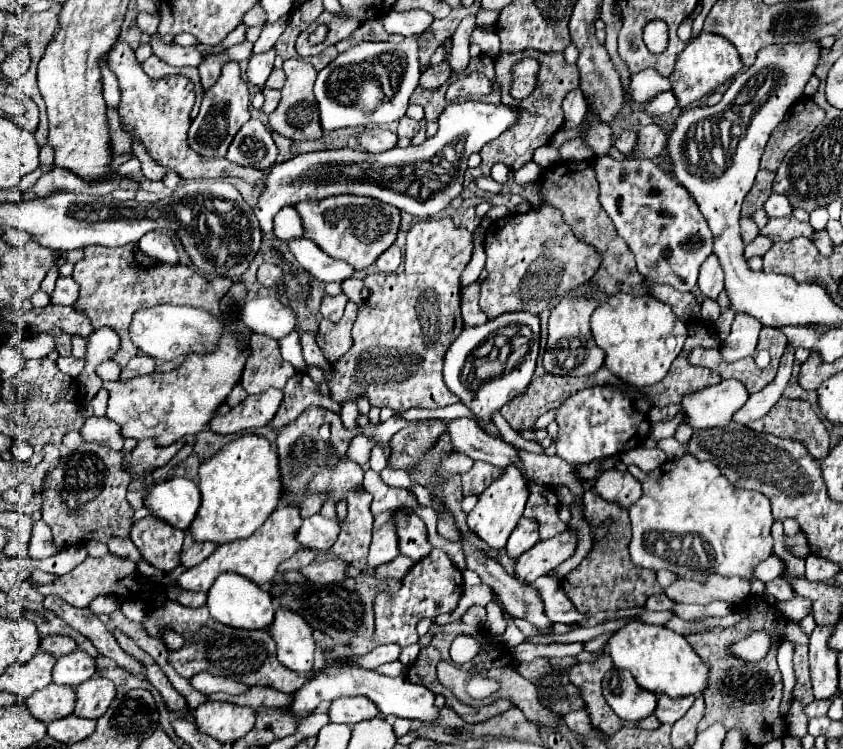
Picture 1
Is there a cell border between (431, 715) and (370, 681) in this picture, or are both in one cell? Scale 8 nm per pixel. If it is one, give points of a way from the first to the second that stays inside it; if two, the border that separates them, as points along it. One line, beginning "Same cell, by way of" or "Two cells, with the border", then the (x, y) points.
Same cell, by way of (401, 702)

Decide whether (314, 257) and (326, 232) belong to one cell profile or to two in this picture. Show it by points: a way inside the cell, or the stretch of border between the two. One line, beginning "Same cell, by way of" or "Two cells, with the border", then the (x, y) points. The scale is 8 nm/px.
Two cells, with the border (304, 237), (317, 244), (325, 254), (348, 262), (356, 271)

